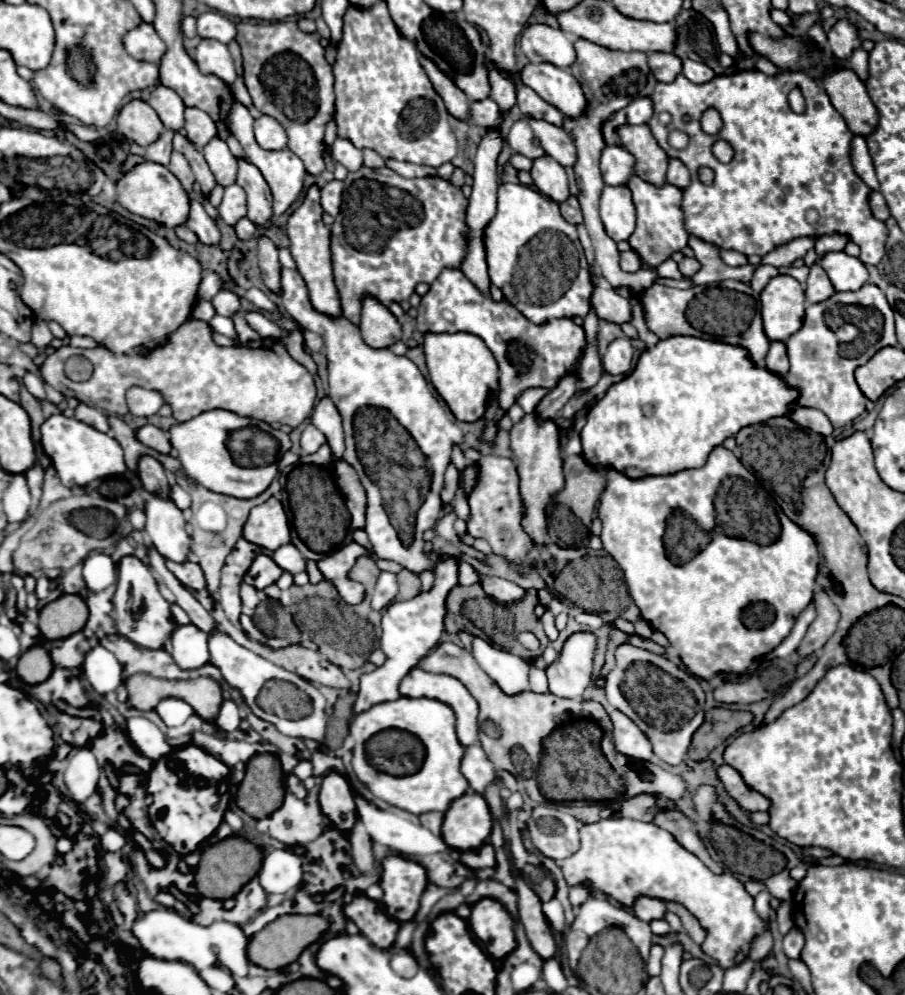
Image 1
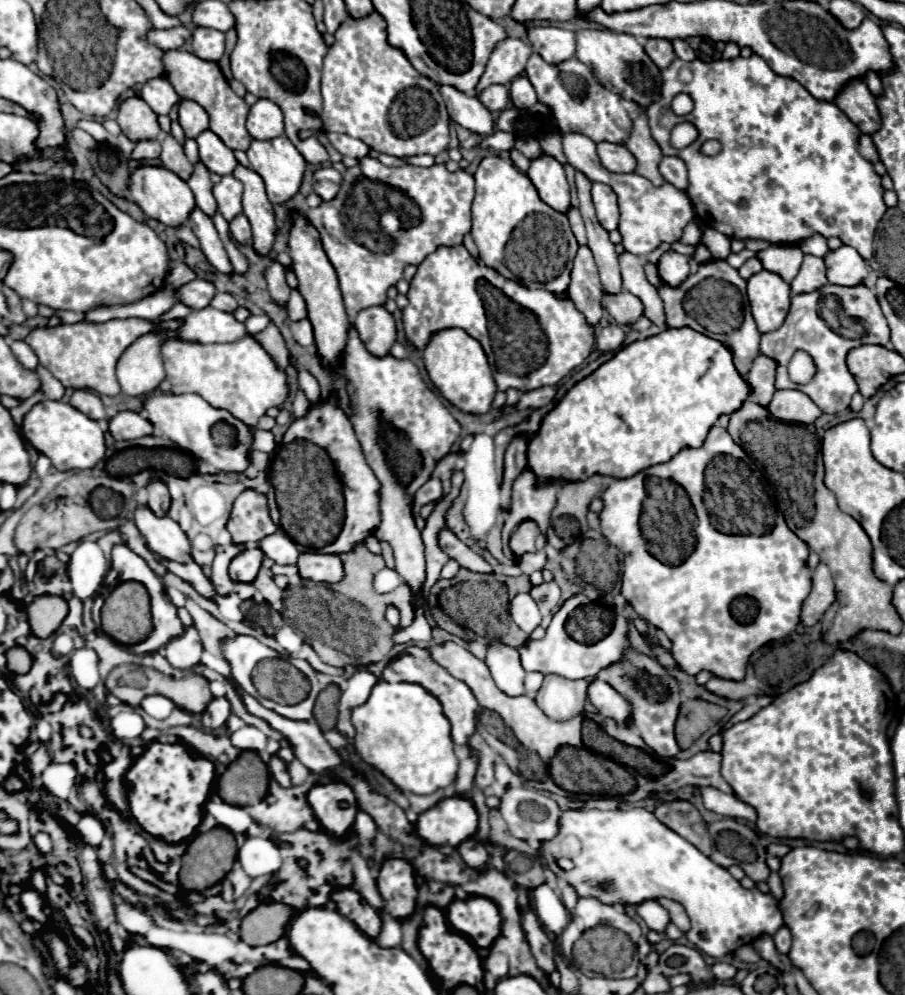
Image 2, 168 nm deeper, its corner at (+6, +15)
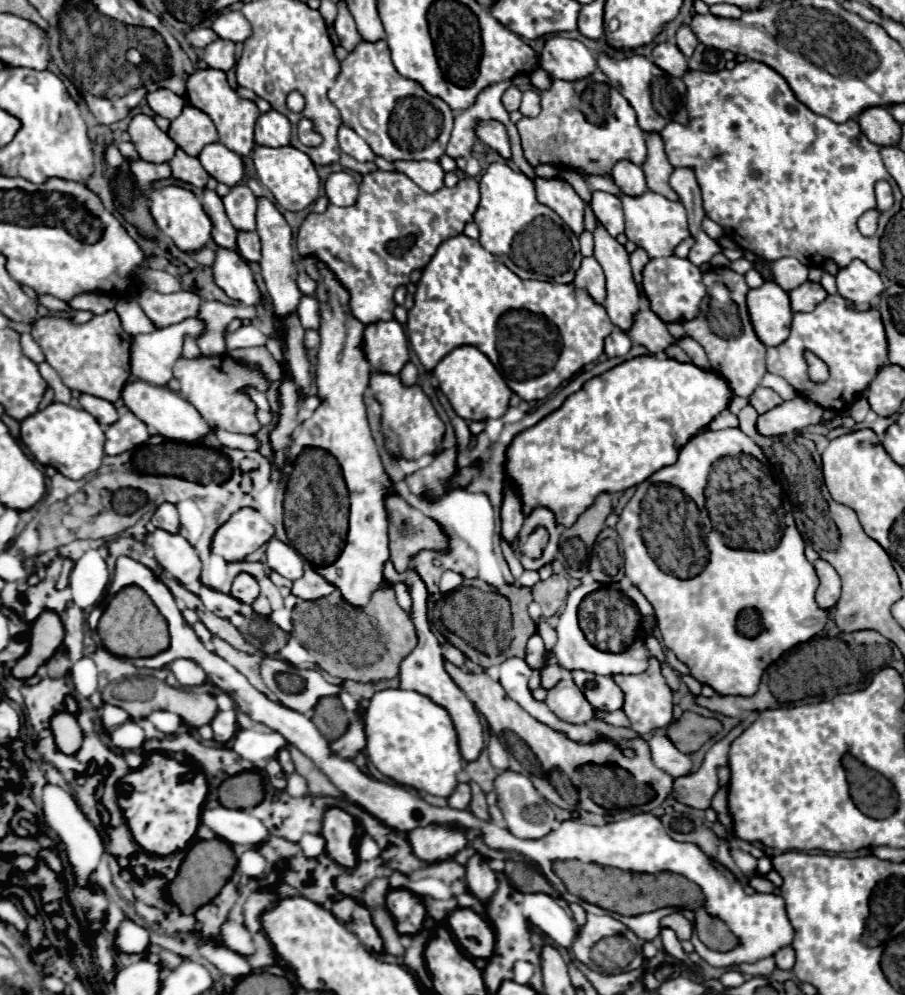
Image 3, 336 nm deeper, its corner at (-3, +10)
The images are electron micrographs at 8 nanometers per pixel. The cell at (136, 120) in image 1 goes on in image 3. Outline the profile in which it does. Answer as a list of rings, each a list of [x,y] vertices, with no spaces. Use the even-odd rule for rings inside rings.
[[[136,115],[130,121],[128,133],[140,153],[140,159],[148,163],[168,163],[178,149],[168,133],[160,131],[148,115]]]

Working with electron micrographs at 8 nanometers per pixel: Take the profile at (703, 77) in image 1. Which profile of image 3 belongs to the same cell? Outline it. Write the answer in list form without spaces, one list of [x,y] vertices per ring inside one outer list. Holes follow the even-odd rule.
[[[682,23],[680,29],[676,31],[676,45],[678,45],[678,49],[680,49],[686,57],[690,57],[690,55],[694,53],[694,49],[696,49],[696,45],[698,45],[698,37],[692,33],[692,29],[690,29],[688,23]]]

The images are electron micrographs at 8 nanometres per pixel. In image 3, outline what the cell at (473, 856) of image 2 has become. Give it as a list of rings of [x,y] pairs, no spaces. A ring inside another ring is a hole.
[[[478,853],[472,855],[466,863],[466,881],[468,881],[468,891],[484,905],[492,899],[492,893],[498,887],[496,873],[488,867],[486,859],[480,857]]]

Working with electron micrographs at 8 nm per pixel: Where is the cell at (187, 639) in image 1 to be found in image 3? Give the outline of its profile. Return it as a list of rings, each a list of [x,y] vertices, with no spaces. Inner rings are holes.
[[[176,659],[174,663],[168,665],[168,669],[176,675],[178,683],[182,687],[198,687],[206,683],[206,673],[202,667],[198,667],[194,661],[188,659]]]

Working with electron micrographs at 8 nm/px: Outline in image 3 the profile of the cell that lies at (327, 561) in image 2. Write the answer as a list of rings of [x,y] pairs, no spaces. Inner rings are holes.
[[[314,569],[304,571],[304,577],[300,577],[292,585],[292,595],[296,595],[298,599],[304,599],[304,601],[322,599],[322,597],[330,595],[332,591],[334,591],[334,587],[328,581],[324,581]]]

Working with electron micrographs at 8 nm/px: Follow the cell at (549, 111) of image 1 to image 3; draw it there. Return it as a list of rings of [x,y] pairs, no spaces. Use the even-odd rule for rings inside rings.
[[[536,89],[524,91],[522,95],[522,105],[520,105],[520,113],[524,117],[536,117],[540,113],[540,97]]]

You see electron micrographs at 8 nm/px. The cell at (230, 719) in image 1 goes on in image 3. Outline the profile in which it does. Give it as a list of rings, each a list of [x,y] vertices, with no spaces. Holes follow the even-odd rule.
[[[218,711],[216,717],[212,719],[212,729],[214,729],[214,741],[226,745],[230,743],[230,739],[234,737],[234,733],[238,731],[238,723],[236,723],[236,711]]]

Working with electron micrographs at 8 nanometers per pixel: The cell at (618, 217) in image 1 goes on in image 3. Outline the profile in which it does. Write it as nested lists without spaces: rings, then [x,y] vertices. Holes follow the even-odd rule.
[[[592,191],[590,207],[596,219],[606,227],[606,231],[612,237],[624,233],[624,213],[622,213],[622,203],[618,197],[604,191]]]

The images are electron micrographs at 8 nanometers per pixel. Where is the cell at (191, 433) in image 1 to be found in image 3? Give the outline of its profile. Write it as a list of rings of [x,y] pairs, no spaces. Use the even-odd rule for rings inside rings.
[[[126,381],[122,385],[122,401],[124,405],[148,427],[150,435],[161,435],[166,439],[174,441],[188,441],[194,443],[202,439],[204,435],[212,433],[212,427],[202,419],[202,415],[178,393],[166,389],[166,387],[156,387],[146,381]]]

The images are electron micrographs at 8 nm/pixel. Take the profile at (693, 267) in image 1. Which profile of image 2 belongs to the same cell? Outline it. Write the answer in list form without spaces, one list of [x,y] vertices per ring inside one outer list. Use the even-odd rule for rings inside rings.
[[[665,252],[657,264],[661,278],[669,286],[679,286],[687,276],[689,276],[689,258],[679,254],[679,252]]]

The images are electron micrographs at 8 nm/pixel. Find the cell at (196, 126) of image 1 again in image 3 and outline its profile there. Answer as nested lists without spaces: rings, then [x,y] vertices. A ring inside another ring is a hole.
[[[186,105],[180,117],[170,123],[168,135],[190,157],[198,157],[204,145],[218,141],[218,133],[212,125],[212,119],[192,105]]]

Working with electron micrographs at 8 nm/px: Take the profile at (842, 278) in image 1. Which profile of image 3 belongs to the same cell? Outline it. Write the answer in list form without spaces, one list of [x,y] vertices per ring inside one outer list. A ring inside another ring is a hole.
[[[852,261],[836,275],[838,293],[854,305],[870,305],[884,291],[884,283],[876,271],[862,261]]]

